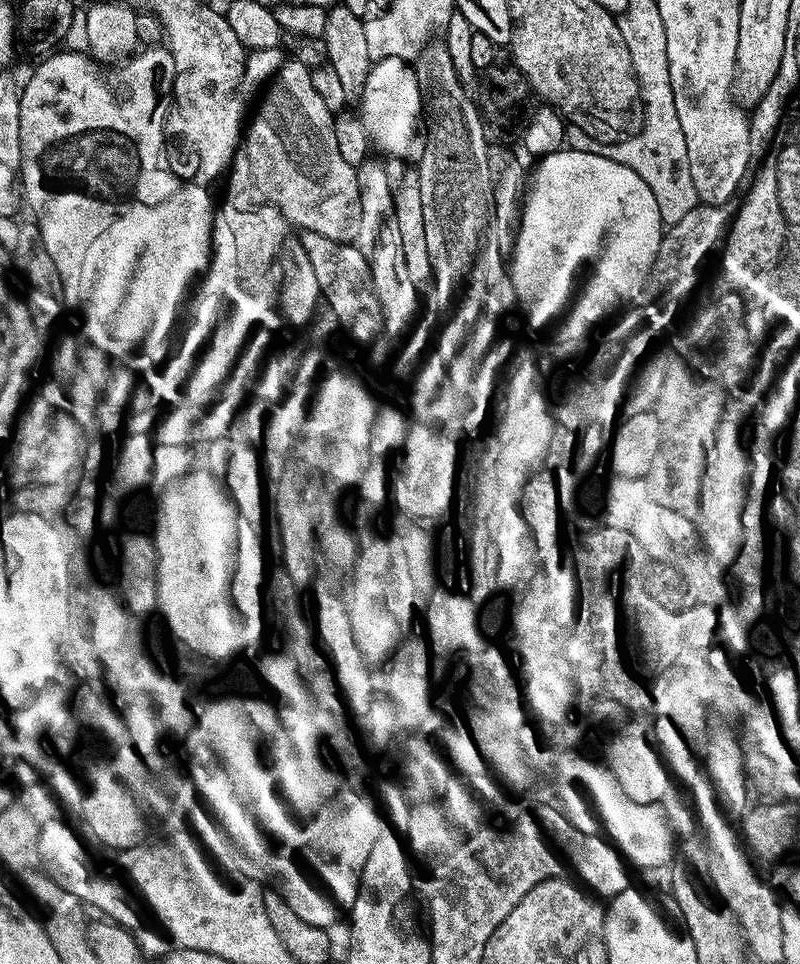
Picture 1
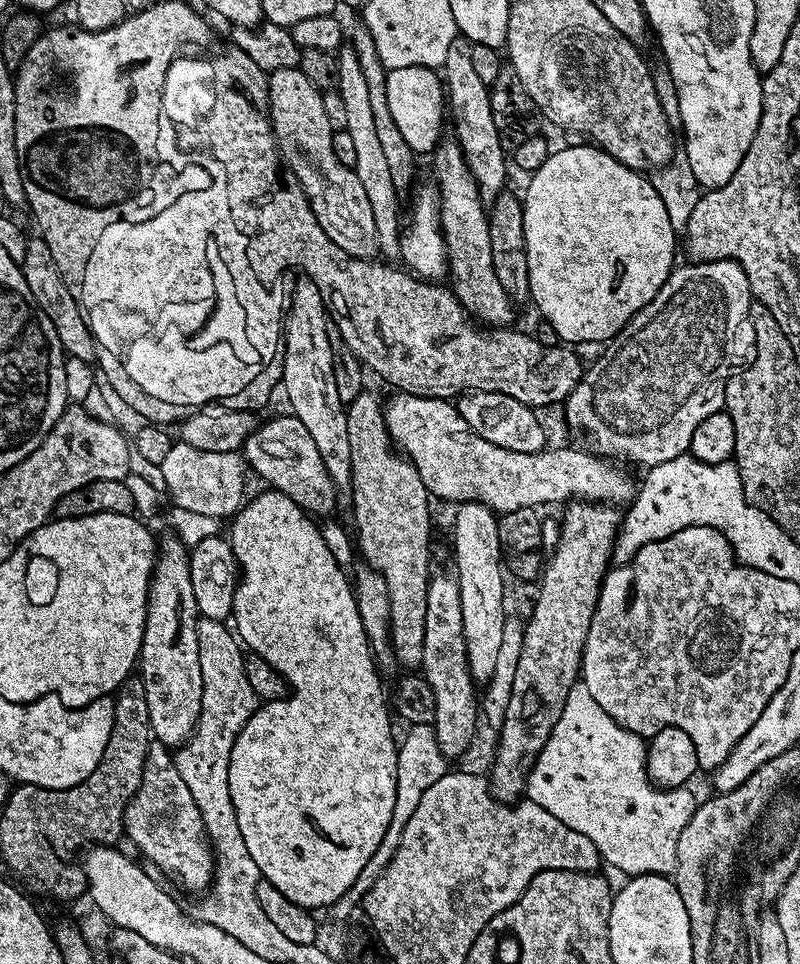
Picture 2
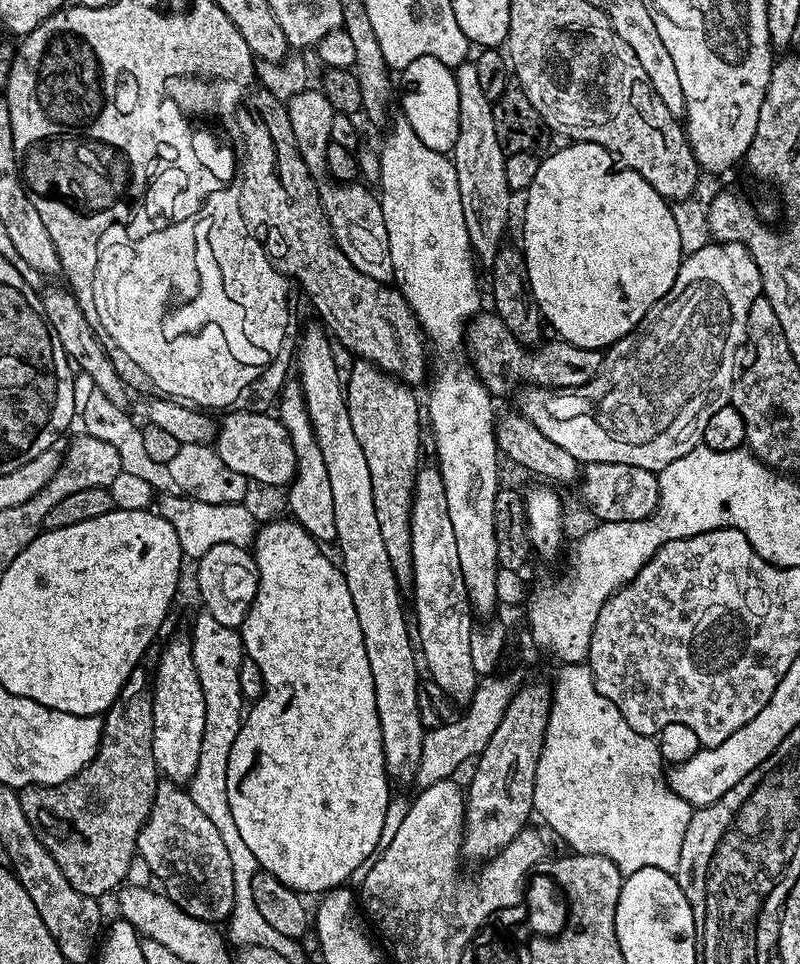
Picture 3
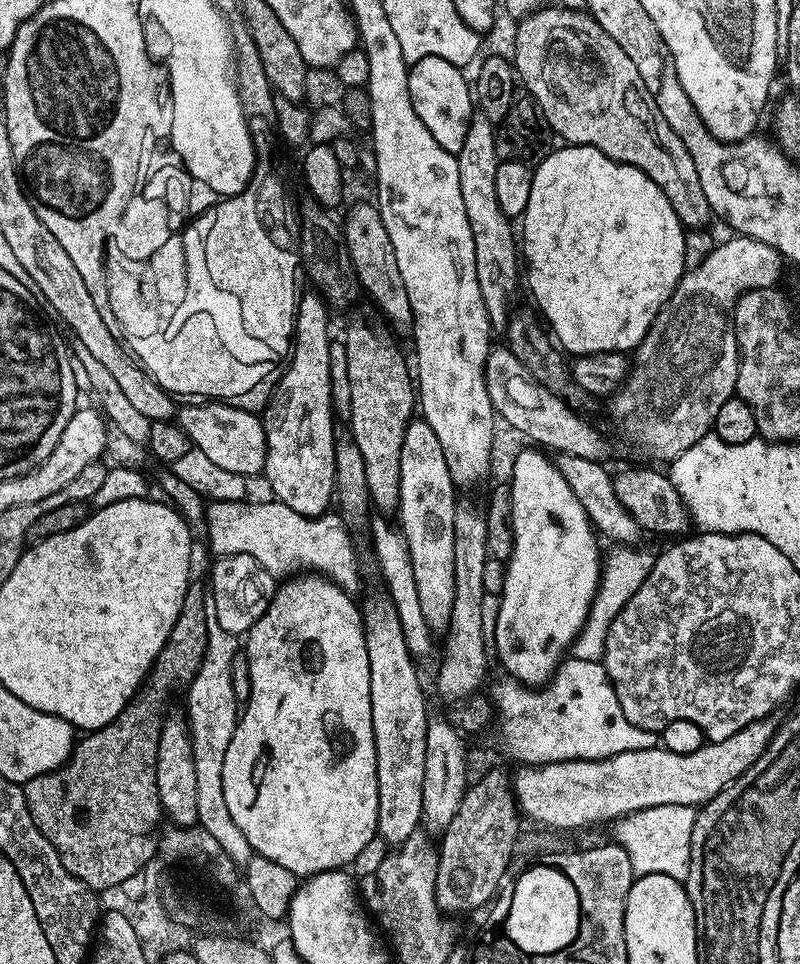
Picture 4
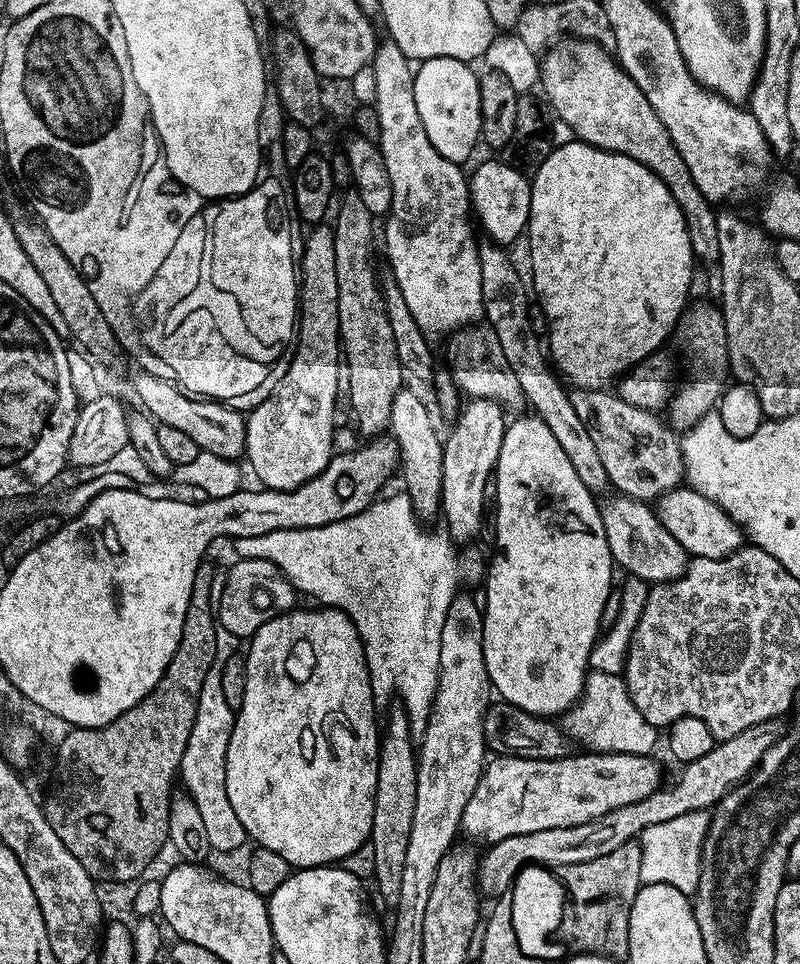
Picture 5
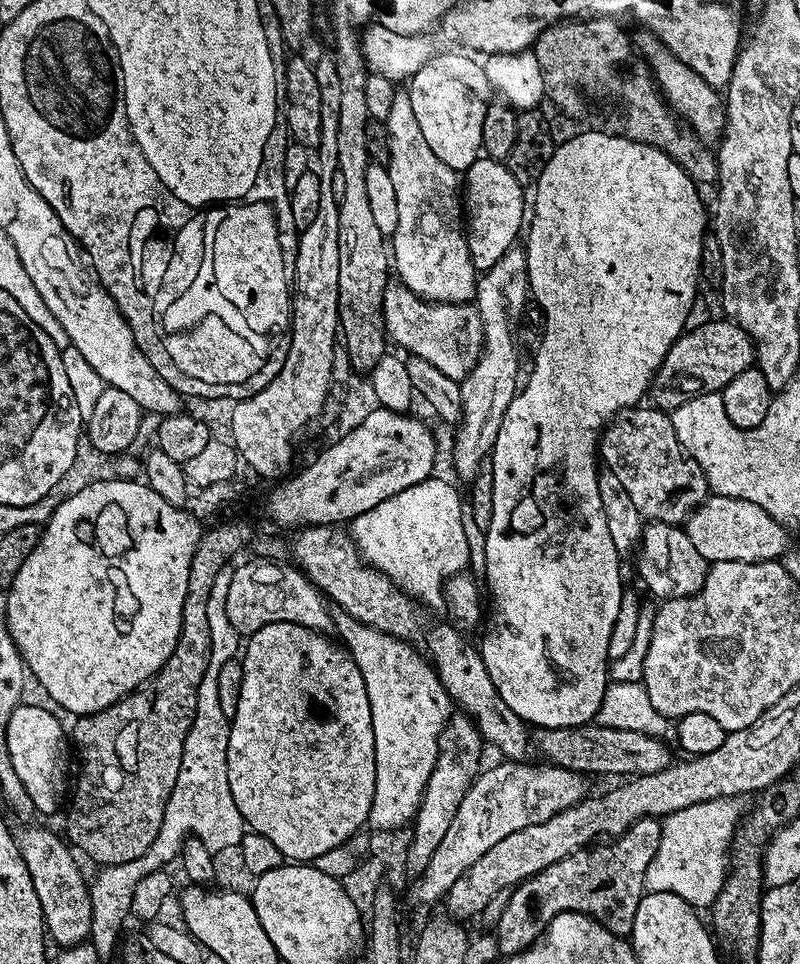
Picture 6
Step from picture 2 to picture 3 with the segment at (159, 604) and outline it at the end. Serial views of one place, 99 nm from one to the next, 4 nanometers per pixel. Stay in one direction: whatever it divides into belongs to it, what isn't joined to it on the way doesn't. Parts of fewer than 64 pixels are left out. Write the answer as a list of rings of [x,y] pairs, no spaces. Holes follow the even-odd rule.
[[[187,635],[174,637],[161,652],[151,689],[154,715],[151,745],[156,769],[165,779],[185,785],[198,768],[206,724],[205,694],[194,666],[191,639]]]

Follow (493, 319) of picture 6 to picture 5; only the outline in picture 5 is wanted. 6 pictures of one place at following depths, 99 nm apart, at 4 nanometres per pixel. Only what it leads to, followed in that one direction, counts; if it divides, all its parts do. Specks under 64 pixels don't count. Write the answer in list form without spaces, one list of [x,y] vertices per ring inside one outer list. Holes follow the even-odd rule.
[[[469,399],[467,403],[459,409],[455,417],[456,425],[452,428],[449,436],[443,437],[444,453],[442,454],[442,520],[448,523],[446,532],[453,541],[468,540],[479,537],[481,528],[485,524],[484,503],[490,500],[490,485],[494,480],[498,454],[502,450],[504,441],[504,429],[506,427],[505,409],[494,403],[492,400]]]

